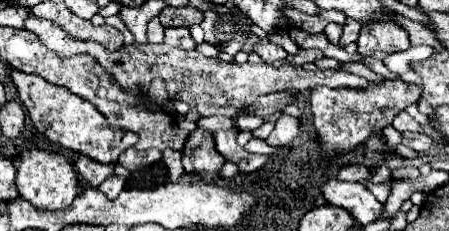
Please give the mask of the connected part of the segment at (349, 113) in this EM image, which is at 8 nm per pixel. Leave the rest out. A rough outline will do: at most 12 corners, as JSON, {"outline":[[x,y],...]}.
{"outline":[[414,84],[316,86],[322,152],[352,150],[414,102]]}

